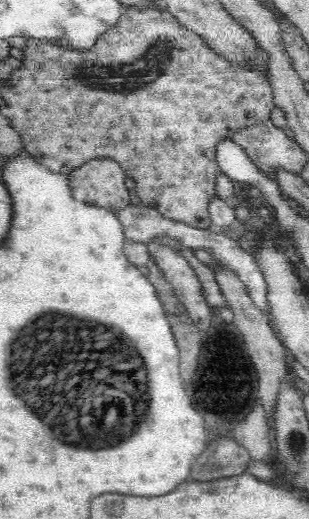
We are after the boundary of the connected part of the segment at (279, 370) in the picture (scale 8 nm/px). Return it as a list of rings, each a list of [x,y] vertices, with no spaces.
[[[222,264],[217,267],[210,266],[216,277],[216,283],[222,291],[222,296],[226,299],[227,308],[230,308],[234,314],[234,326],[242,333],[249,357],[255,367],[257,380],[259,381],[259,401],[266,411],[266,418],[269,425],[274,426],[273,414],[277,405],[279,390],[283,385],[284,376],[290,372],[291,352],[281,342],[278,332],[272,327],[270,317],[254,304],[246,286],[240,281],[239,276],[230,268]]]

